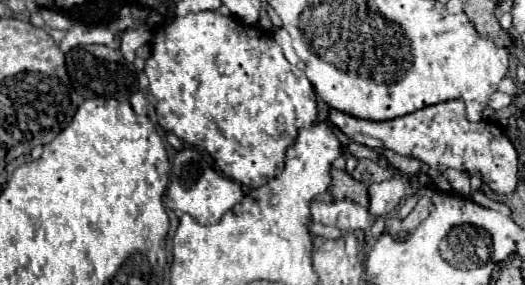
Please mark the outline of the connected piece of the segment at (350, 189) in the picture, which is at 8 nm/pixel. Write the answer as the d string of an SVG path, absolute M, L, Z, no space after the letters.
M331 169L329 193L331 193L333 199L351 199L351 201L355 201L363 207L367 207L367 201L369 201L367 187L363 183L355 181L345 171L339 171L339 169Z

